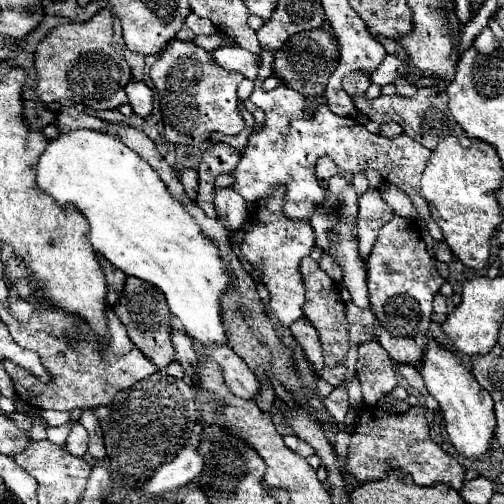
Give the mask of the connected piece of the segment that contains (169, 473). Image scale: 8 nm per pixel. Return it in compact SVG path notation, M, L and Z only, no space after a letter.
M184 446L170 464L158 468L158 472L152 476L152 480L148 480L142 486L142 490L150 496L174 492L180 486L194 482L202 474L202 470L204 470L204 458L200 456L198 448Z

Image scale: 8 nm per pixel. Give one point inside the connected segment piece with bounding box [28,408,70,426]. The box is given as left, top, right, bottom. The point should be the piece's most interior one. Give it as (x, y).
(51, 418)

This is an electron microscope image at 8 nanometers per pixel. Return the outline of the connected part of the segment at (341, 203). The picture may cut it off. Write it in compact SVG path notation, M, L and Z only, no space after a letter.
M332 176L326 184L326 198L312 214L310 224L316 234L316 246L320 246L342 268L344 276L342 284L348 288L352 302L358 308L370 308L368 290L366 290L366 262L360 260L356 244L356 212L358 212L358 196L354 186L344 176Z

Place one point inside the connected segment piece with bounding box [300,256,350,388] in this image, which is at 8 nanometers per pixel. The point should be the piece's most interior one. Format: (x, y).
(325, 310)

